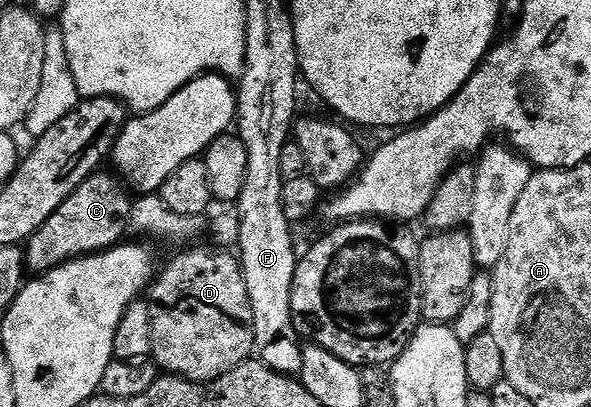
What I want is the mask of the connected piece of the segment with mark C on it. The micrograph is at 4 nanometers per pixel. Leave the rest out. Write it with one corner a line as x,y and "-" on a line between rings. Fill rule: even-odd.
106,171
94,173
41,227
25,242
25,265
32,274
42,275
58,265
88,257
91,253
101,253
124,240
123,232
128,232
131,220
133,197
118,176
110,177

